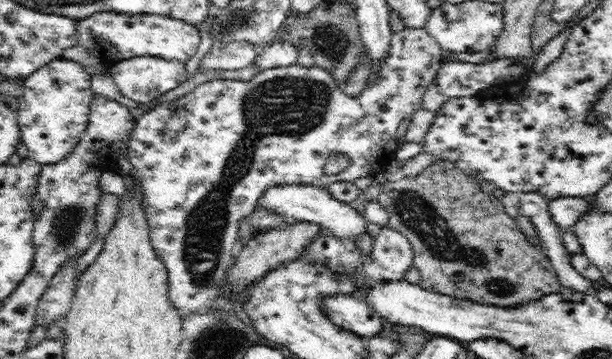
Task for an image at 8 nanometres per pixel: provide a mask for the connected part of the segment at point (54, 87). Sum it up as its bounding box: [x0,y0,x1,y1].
[17,57,94,166]

